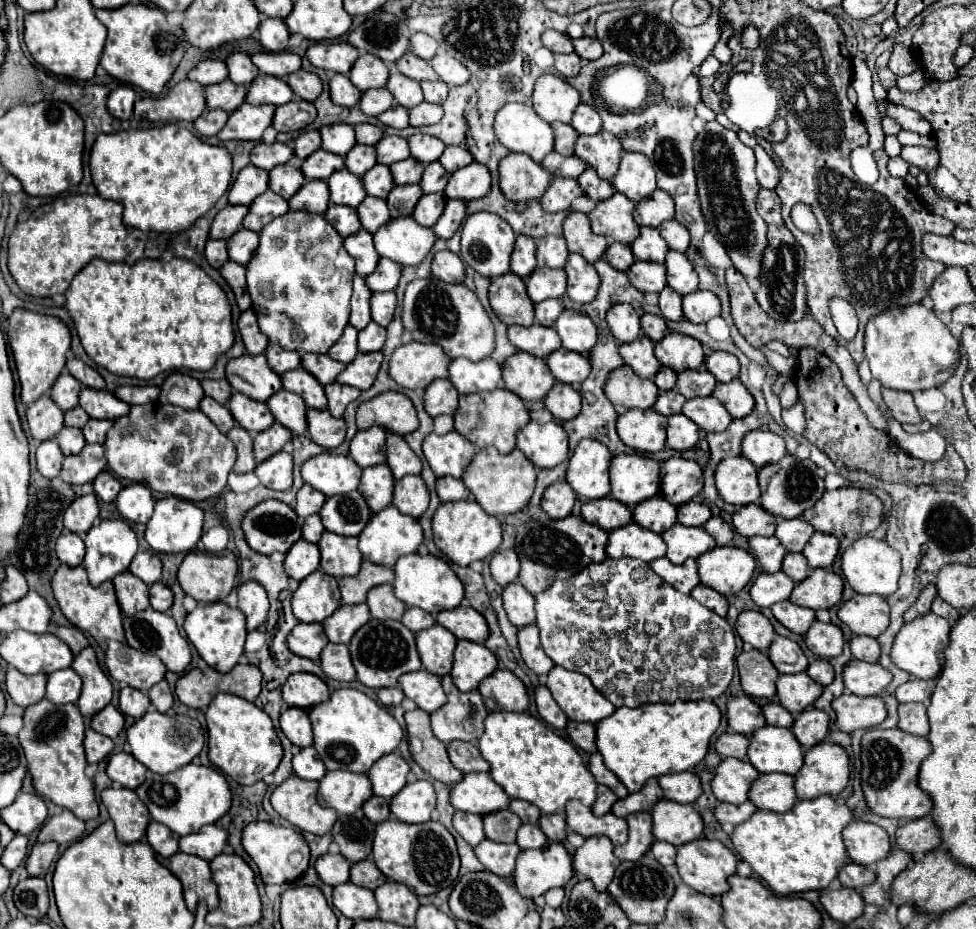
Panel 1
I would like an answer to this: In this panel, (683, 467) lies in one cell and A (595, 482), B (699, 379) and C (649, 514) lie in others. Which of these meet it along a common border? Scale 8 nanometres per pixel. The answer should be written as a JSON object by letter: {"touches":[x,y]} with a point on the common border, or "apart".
{"A":"apart","B":"apart","C":{"touches":[669,500]}}

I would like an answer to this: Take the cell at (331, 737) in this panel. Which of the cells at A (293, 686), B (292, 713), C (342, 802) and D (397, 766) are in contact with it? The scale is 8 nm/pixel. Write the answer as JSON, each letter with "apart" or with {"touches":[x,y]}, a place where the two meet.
{"A":{"touches":[321,702]},"B":{"touches":[311,727]},"C":{"touches":[347,770]},"D":{"touches":[379,758]}}

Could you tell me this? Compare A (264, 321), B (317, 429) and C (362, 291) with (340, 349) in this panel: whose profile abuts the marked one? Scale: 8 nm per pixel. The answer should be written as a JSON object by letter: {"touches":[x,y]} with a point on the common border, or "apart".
{"A":{"touches":[338,340]},"B":"apart","C":{"touches":[354,327]}}

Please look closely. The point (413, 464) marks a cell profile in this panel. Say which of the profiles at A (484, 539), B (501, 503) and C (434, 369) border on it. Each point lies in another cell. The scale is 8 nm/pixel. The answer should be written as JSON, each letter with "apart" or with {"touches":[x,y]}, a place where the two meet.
{"A":"apart","B":"apart","C":"apart"}

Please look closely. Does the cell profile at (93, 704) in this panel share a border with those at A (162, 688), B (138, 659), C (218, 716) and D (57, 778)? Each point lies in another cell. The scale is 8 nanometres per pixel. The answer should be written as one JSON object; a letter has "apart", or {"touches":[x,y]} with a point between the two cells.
{"A":"apart","B":{"touches":[107,673]},"C":"apart","D":{"touches":[81,713]}}

